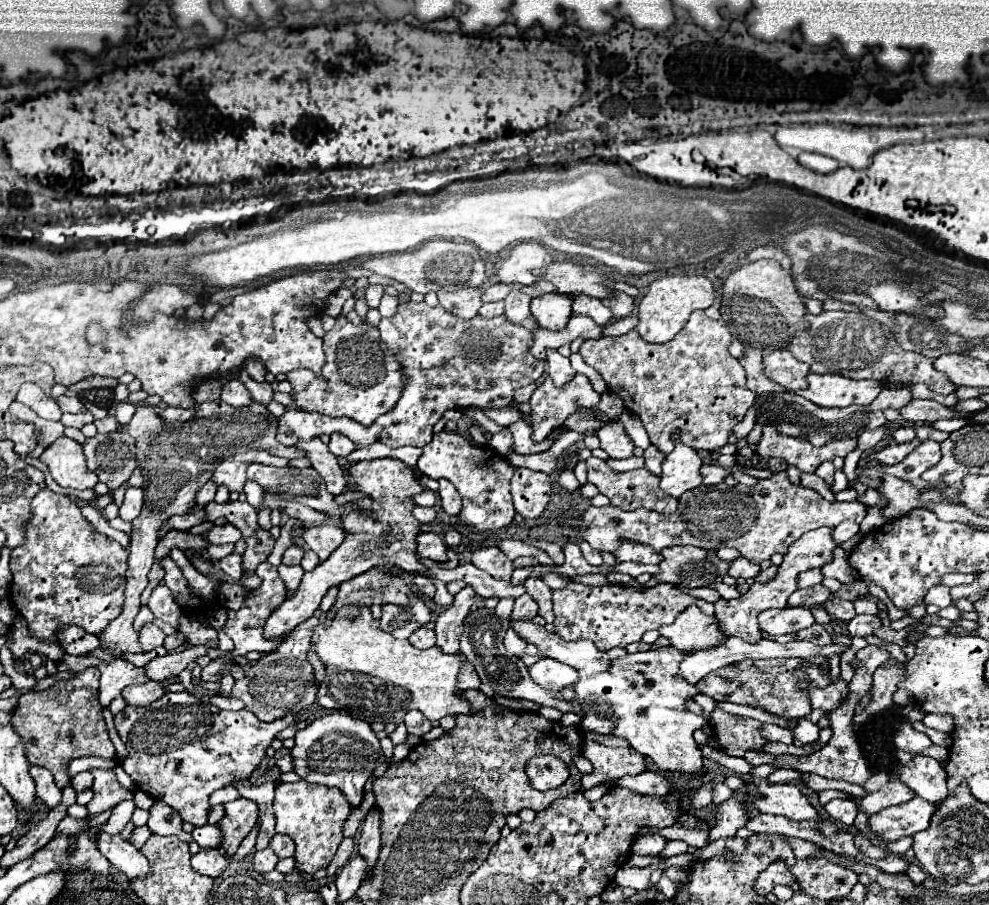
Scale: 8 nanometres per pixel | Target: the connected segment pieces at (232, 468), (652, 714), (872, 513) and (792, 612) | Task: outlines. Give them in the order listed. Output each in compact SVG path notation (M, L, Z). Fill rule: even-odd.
M248 450L244 454L236 454L232 458L226 458L214 472L216 486L226 486L230 492L242 492L246 482L246 468L252 462L260 464L272 464L272 466L288 466L286 458L276 458L264 450Z
M514 620L510 626L526 642L536 644L542 656L556 658L558 662L574 666L580 672L580 680L574 686L574 692L578 694L582 710L586 712L582 726L598 734L626 738L636 752L650 756L662 772L702 774L704 758L692 734L694 730L702 728L706 720L692 714L684 706L686 698L696 694L696 688L680 678L678 664L682 662L684 652L666 646L610 660L594 646L594 642L566 642L556 634L548 634L542 626L530 620Z
M874 506L874 508L868 510L866 518L860 522L860 532L862 532L862 534L866 534L866 532L870 532L870 530L874 530L874 528L880 528L880 526L884 524L884 520L882 520L882 516L880 516L880 510L882 510L882 506Z
M780 608L764 610L758 614L760 630L768 634L788 634L798 632L814 624L814 616L808 608Z

